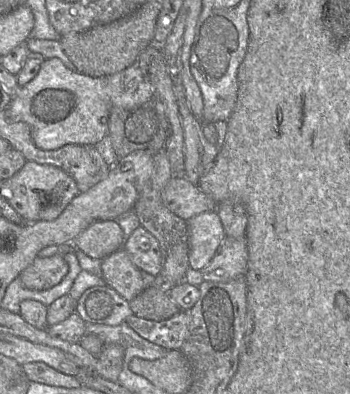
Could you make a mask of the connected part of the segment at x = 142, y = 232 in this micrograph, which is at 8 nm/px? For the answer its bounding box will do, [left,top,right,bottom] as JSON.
[124,225,161,276]

